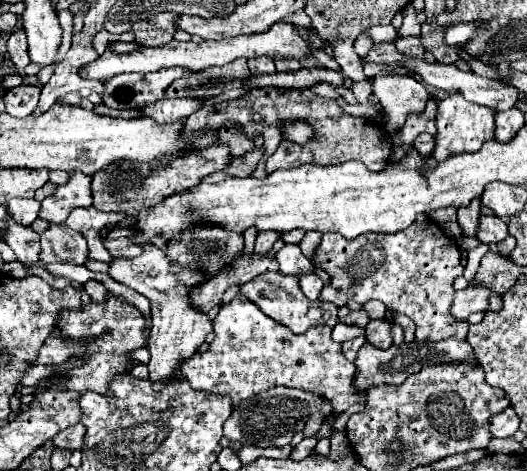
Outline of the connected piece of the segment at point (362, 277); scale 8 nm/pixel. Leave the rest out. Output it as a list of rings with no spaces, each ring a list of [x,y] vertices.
[[[418,215],[406,231],[396,235],[370,233],[360,235],[358,239],[346,239],[342,235],[326,233],[316,247],[314,261],[330,275],[330,283],[324,285],[320,293],[322,301],[342,307],[350,299],[362,305],[370,299],[378,299],[390,311],[404,313],[416,323],[416,339],[466,339],[470,325],[466,321],[454,321],[450,315],[454,295],[452,281],[464,273],[460,251],[442,227],[430,221],[430,217]]]

